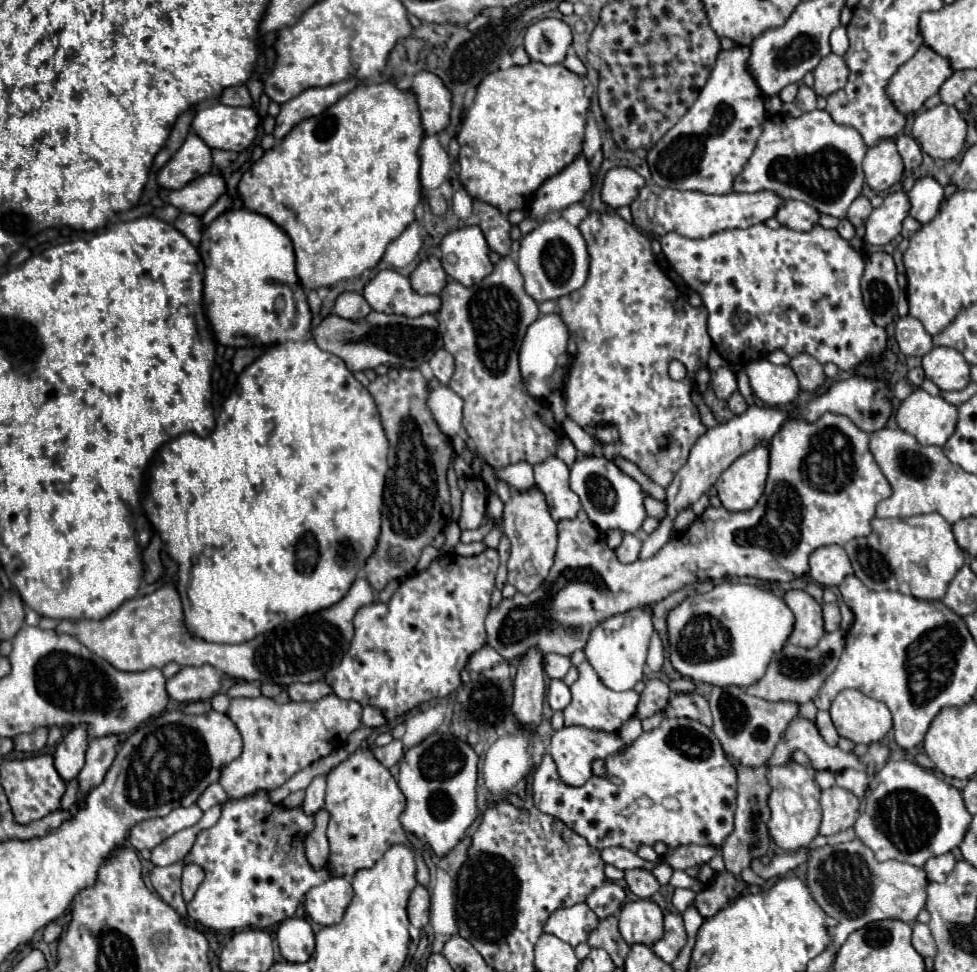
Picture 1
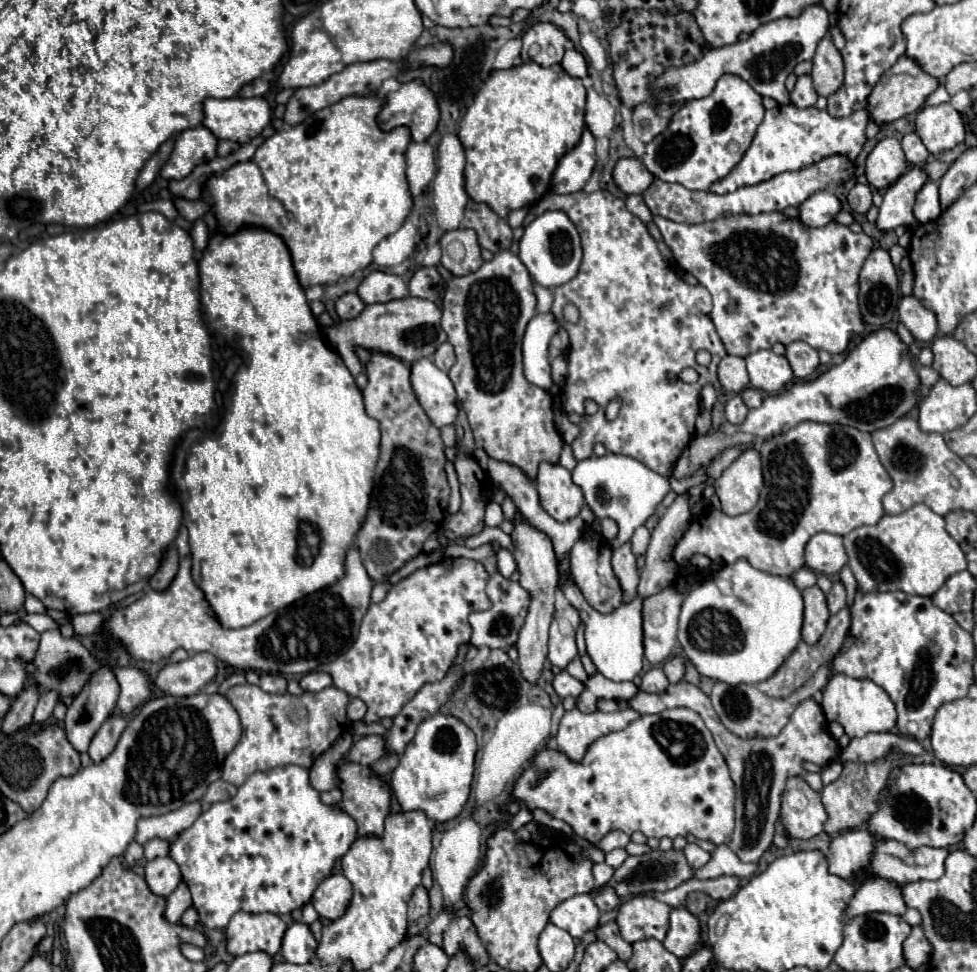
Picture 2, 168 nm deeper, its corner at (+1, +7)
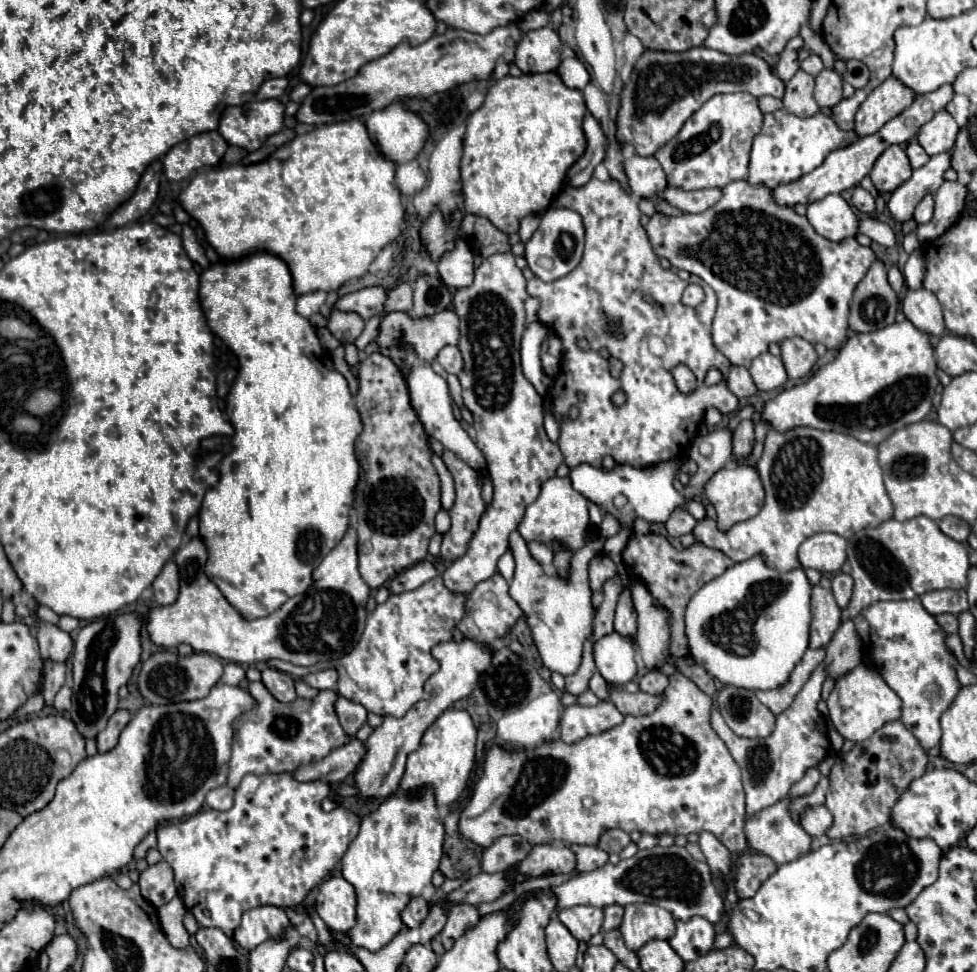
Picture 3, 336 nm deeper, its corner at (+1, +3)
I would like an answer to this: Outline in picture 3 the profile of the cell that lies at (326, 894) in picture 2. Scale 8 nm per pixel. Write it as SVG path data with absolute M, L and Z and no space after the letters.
M330 875L320 883L316 913L336 933L348 933L356 925L356 893L340 875Z

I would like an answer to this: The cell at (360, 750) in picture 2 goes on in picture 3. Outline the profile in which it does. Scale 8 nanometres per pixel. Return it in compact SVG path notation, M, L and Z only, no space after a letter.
M352 739L346 745L332 749L330 755L322 761L310 761L310 765L300 765L298 769L294 769L292 777L296 781L324 781L328 785L336 785L344 781L350 773L354 773L364 753L364 743Z

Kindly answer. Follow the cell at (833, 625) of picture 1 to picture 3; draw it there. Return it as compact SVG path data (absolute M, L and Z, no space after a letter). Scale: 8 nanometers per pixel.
M838 573L834 579L832 579L832 591L834 591L834 597L838 601L838 605L844 609L848 607L850 599L852 599L852 587L854 587L854 579L848 575L848 573Z

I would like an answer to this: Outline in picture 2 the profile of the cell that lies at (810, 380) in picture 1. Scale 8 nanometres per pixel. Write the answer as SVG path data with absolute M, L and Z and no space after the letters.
M794 341L786 347L786 359L790 361L790 367L794 371L794 377L806 379L810 377L818 367L818 351L812 349L804 341Z

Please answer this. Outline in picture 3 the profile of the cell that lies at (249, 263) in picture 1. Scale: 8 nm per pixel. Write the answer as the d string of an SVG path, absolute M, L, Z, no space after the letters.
M256 251L240 261L210 267L208 271L200 275L200 301L202 301L202 309L206 313L210 329L218 337L222 337L222 341L238 355L238 361L240 361L240 371L228 393L226 406L226 415L230 417L230 423L234 425L236 433L224 451L224 457L220 463L220 481L214 489L206 493L202 509L200 509L200 537L204 539L208 553L210 553L208 563L206 563L206 575L220 587L220 591L230 601L230 605L234 605L246 619L258 619L258 617L266 617L274 613L288 599L304 593L312 585L312 569L344 537L348 529L348 513L354 503L354 487L358 483L358 473L360 473L360 465L354 455L354 443L362 431L362 423L354 407L346 379L334 369L332 359L324 357L324 349L320 347L314 327L308 323L308 319L300 317L294 309L296 295L292 289L292 277L290 277L286 263L280 257L270 255L266 251Z

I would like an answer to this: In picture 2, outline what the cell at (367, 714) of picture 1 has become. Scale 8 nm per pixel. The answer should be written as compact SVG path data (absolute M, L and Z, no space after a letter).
M352 699L350 705L348 705L348 717L352 721L360 721L364 719L364 713L366 713L366 705L362 699Z

